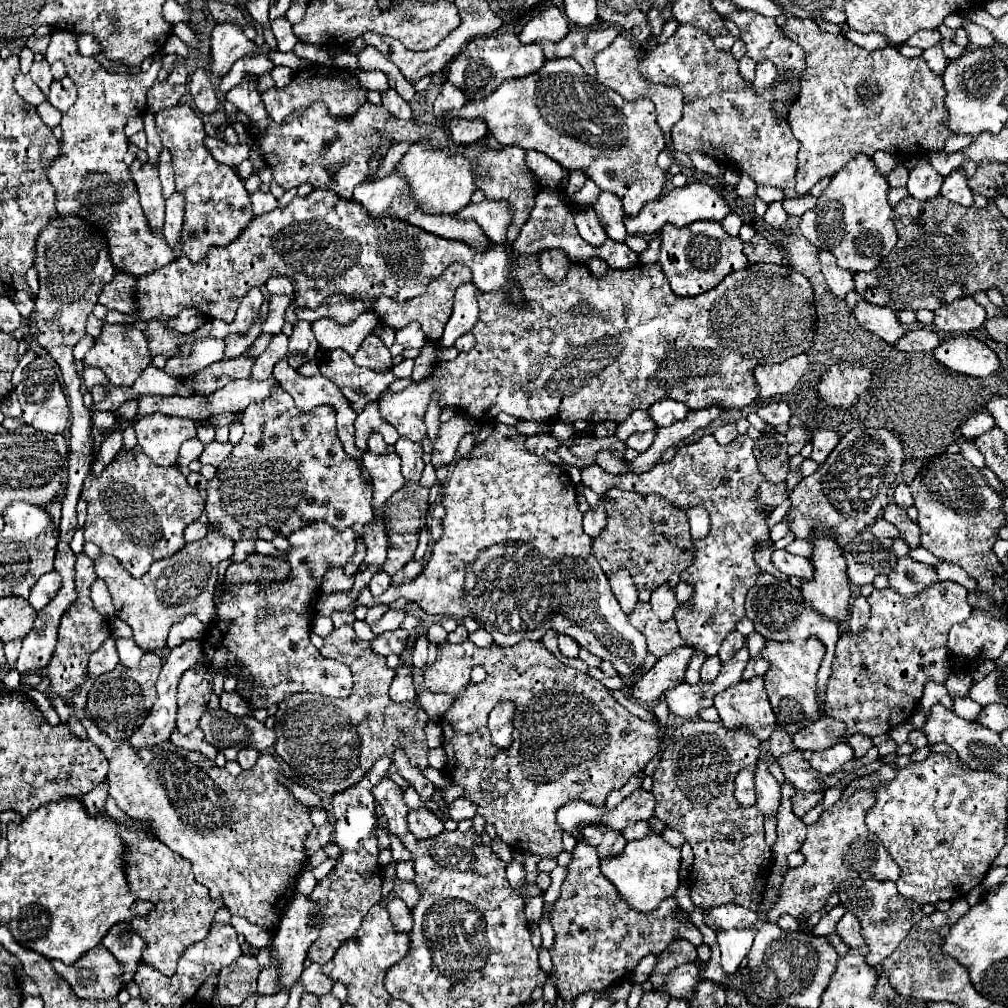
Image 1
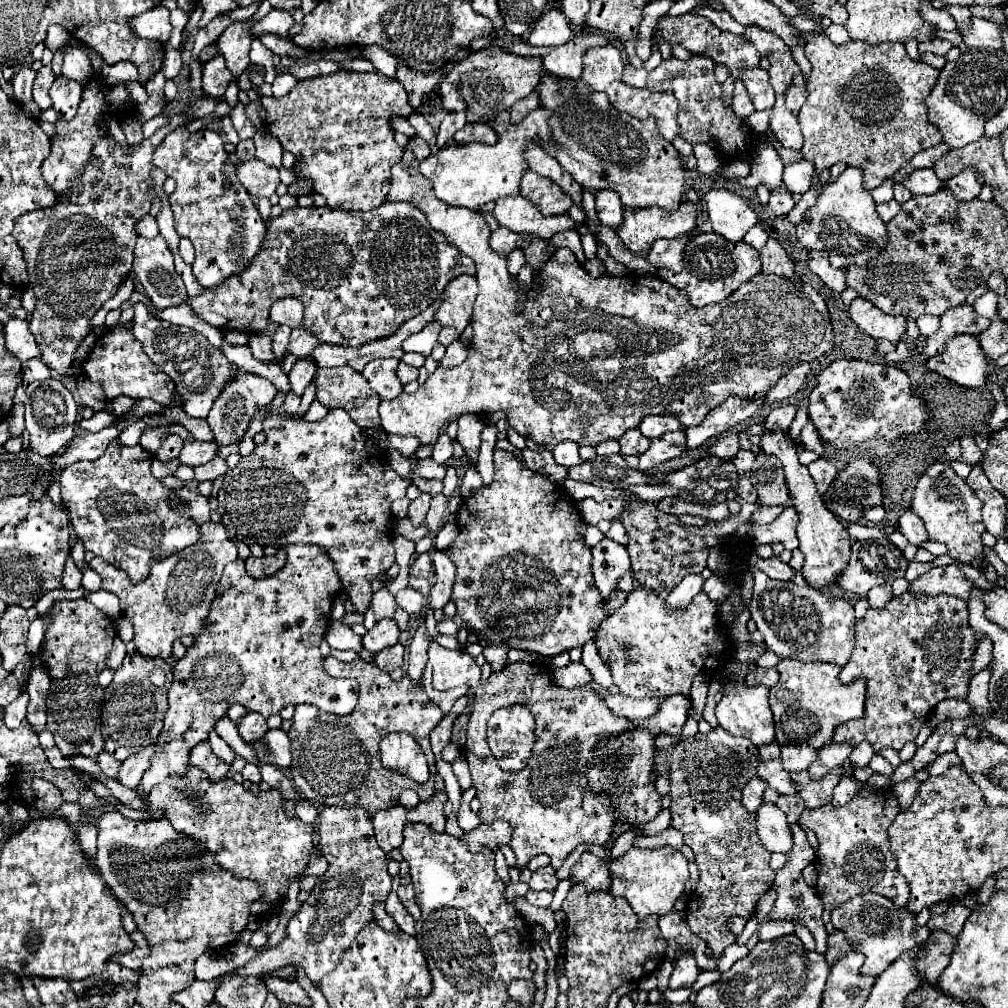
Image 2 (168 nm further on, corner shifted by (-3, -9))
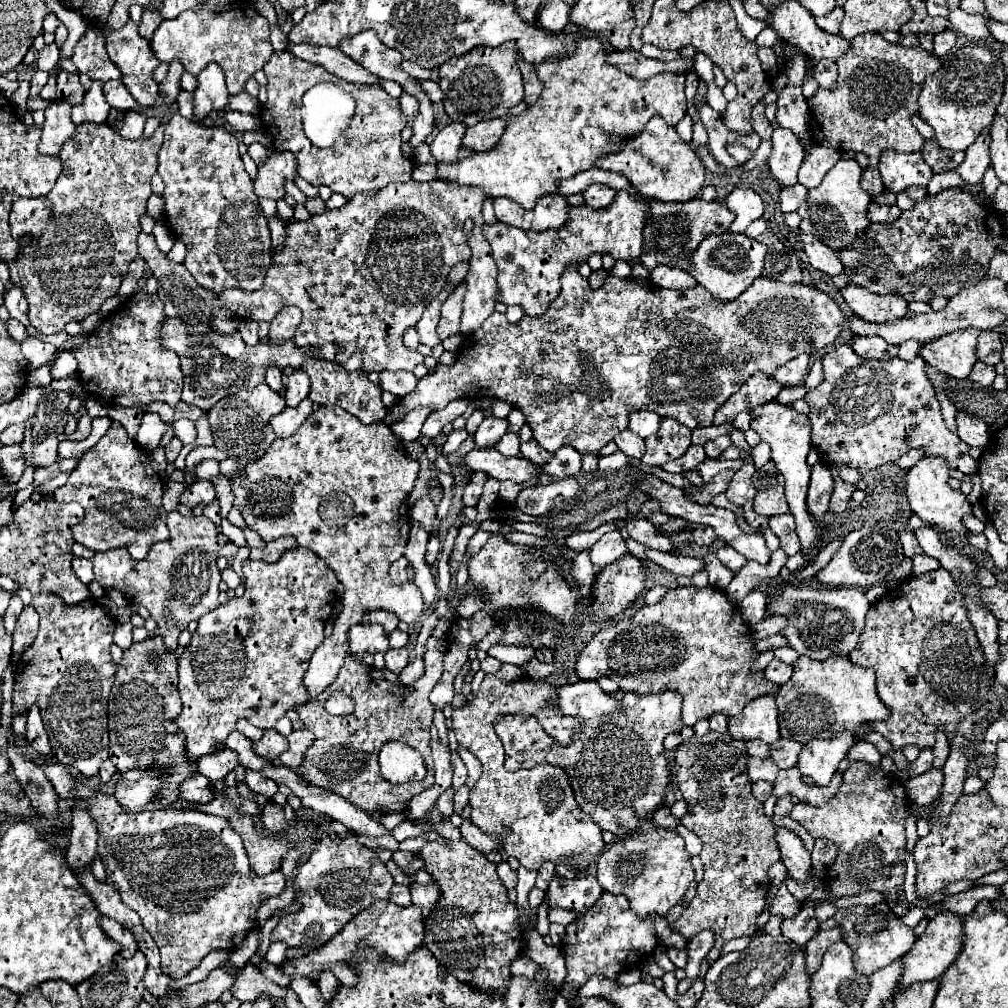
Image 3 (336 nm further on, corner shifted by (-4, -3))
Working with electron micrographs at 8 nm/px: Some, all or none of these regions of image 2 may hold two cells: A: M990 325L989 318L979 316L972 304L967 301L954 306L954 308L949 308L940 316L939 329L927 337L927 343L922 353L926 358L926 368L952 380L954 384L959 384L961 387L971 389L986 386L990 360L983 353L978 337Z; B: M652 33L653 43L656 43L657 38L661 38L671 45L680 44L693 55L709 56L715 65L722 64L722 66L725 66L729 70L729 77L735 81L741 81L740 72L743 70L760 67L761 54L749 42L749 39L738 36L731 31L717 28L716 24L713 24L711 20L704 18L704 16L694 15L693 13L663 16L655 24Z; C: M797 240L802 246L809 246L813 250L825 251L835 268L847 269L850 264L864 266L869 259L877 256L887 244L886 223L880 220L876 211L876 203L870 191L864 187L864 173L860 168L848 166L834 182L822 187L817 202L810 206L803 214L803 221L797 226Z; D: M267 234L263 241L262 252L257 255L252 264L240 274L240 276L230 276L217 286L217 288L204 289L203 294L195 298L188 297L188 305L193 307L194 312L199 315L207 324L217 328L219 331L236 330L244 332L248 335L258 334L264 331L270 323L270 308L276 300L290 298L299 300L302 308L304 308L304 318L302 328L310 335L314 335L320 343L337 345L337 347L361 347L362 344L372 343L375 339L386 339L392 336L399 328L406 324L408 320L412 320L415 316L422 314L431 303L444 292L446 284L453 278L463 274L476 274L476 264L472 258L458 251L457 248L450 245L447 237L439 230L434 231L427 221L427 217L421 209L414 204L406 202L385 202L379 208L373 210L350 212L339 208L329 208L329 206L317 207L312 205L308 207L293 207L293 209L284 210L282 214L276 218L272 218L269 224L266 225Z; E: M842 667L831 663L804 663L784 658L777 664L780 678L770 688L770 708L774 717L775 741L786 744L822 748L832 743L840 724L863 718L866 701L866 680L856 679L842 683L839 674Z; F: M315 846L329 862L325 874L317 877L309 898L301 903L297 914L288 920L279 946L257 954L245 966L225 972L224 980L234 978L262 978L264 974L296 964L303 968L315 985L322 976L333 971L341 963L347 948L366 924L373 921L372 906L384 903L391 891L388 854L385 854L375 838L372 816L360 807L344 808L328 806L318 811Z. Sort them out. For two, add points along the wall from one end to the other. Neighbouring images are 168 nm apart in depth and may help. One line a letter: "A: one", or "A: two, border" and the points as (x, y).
A: two, border (977, 337), (966, 333), (953, 335), (944, 344), (944, 348), (941, 351), (926, 359)
B: one
C: one
D: one
E: one
F: one

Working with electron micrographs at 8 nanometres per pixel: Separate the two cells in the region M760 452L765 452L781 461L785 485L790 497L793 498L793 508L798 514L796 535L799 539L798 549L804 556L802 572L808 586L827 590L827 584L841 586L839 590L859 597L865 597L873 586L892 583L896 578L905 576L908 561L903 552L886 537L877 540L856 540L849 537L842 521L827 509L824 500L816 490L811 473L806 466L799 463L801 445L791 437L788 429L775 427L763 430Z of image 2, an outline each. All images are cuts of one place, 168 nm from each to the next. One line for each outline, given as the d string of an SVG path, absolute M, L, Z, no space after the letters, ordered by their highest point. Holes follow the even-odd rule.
M775 427L763 430L758 446L760 452L776 457L782 464L785 485L790 497L793 498L792 507L798 514L796 535L799 539L798 549L804 556L804 565L800 573L807 581L807 585L812 588L827 590L828 587L825 587L827 584L835 586L838 573L849 563L853 540L849 537L842 521L839 521L835 514L827 509L824 500L816 490L816 484L808 467L799 463L800 443L791 437L788 429Z
M886 537L877 540L856 540L851 545L849 563L838 573L835 586L841 586L839 590L846 593L865 597L873 586L892 583L896 578L904 577L907 567L908 561L903 552Z

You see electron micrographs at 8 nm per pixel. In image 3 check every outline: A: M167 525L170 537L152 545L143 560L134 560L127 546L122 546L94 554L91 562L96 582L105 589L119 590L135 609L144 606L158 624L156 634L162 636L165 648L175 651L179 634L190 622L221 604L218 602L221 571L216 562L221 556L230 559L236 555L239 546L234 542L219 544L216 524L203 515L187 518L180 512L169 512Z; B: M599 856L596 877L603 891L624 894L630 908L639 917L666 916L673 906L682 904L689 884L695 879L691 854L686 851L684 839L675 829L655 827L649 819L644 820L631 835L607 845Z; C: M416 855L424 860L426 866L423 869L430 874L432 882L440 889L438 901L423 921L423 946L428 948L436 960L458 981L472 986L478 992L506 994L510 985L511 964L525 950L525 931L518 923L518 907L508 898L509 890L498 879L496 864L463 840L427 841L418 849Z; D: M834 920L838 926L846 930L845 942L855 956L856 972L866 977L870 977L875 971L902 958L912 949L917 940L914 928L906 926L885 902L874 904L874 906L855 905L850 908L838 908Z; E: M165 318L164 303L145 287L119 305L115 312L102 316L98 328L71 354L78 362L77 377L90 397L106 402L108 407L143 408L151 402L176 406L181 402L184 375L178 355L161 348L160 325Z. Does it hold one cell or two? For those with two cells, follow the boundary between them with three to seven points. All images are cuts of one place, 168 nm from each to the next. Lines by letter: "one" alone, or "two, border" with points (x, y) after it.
A: one
B: one
C: one
D: one
E: one

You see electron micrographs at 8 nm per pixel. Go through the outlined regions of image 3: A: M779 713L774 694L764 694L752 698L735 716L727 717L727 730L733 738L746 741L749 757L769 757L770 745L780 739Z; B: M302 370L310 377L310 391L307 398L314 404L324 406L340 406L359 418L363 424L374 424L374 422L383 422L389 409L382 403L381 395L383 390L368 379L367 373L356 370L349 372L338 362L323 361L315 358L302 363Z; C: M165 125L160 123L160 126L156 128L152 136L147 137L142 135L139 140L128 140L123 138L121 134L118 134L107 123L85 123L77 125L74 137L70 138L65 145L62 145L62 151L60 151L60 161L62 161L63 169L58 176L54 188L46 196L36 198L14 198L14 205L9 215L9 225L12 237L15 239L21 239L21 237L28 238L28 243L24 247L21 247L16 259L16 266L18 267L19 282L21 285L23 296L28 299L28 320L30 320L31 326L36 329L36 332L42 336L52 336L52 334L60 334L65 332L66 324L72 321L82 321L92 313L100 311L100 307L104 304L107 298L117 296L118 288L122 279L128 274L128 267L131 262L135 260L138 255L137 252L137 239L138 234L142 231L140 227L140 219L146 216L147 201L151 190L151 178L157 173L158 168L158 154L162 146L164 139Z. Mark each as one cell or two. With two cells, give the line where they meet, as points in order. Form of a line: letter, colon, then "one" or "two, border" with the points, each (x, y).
A: two, border (746, 742), (750, 739), (758, 738), (769, 745)
B: one
C: one

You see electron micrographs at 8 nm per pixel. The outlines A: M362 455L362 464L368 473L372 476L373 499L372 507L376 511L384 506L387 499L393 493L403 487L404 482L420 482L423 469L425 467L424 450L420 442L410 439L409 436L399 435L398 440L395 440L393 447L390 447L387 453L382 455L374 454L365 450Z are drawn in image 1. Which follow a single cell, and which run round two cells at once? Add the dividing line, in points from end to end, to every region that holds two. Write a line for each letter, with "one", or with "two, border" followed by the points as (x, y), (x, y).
A: two, border (391, 447), (395, 450), (400, 460), (400, 472), (405, 481)

